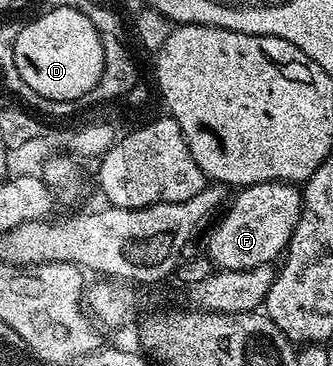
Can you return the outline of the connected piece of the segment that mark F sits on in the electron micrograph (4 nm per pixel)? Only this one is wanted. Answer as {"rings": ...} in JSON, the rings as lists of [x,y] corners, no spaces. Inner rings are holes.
{"rings":[[[282,180],[250,184],[248,188],[240,189],[233,205],[224,209],[225,217],[209,236],[207,255],[210,261],[218,269],[227,270],[272,265],[289,247],[289,239],[301,217],[301,193],[298,185],[284,184]]]}

